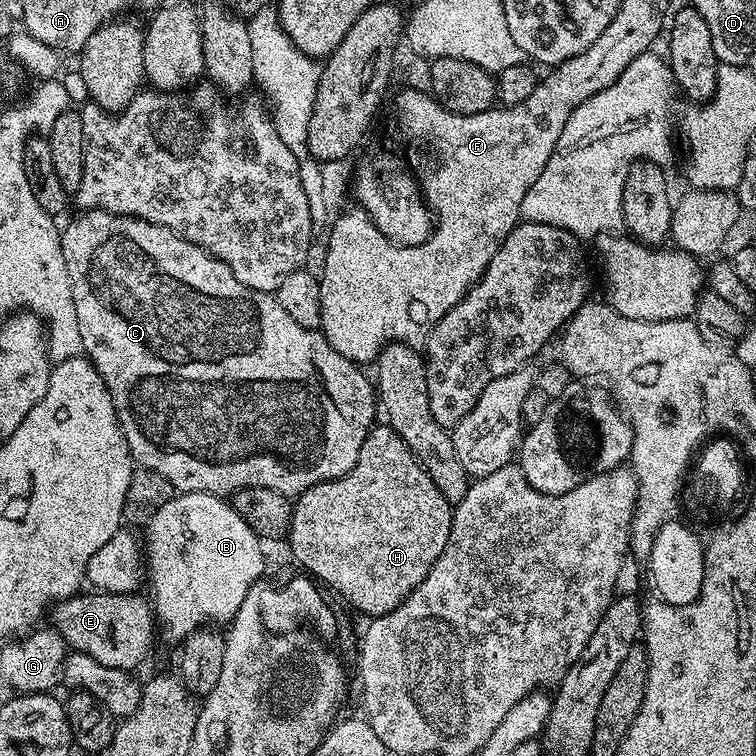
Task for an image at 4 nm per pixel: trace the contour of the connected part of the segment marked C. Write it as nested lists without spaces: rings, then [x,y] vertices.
[[[85,211],[77,220],[69,222],[68,229],[63,229],[60,245],[66,270],[70,274],[83,355],[100,371],[116,407],[116,416],[120,419],[120,429],[124,432],[128,450],[139,467],[162,474],[162,478],[166,478],[177,493],[208,492],[224,498],[246,487],[269,487],[282,493],[299,494],[316,484],[337,480],[358,462],[362,442],[366,442],[366,434],[378,420],[378,393],[373,381],[364,377],[363,367],[342,358],[342,354],[338,354],[338,350],[326,342],[323,332],[298,326],[298,322],[294,322],[294,318],[282,310],[280,301],[273,293],[259,292],[238,282],[238,278],[234,278],[232,271],[217,256],[211,256],[206,249],[183,240],[170,229],[139,220],[137,216]]]

